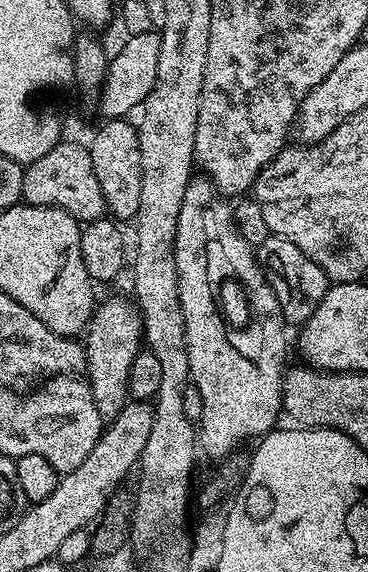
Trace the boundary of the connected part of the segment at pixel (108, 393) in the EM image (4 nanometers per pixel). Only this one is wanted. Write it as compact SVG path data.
M114 296L103 304L101 301L95 307L94 315L90 317L90 323L87 324L84 333L86 350L84 372L88 377L92 398L103 418L112 418L126 405L128 370L132 366L132 358L136 358L136 354L144 344L142 316L138 313L137 307L127 300Z

